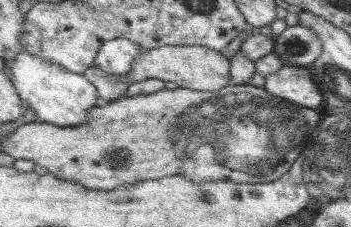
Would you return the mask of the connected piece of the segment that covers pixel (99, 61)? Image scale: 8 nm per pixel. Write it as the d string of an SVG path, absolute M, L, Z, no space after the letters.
M110 39L100 46L94 63L106 73L120 76L132 69L134 60L144 51L128 39Z

